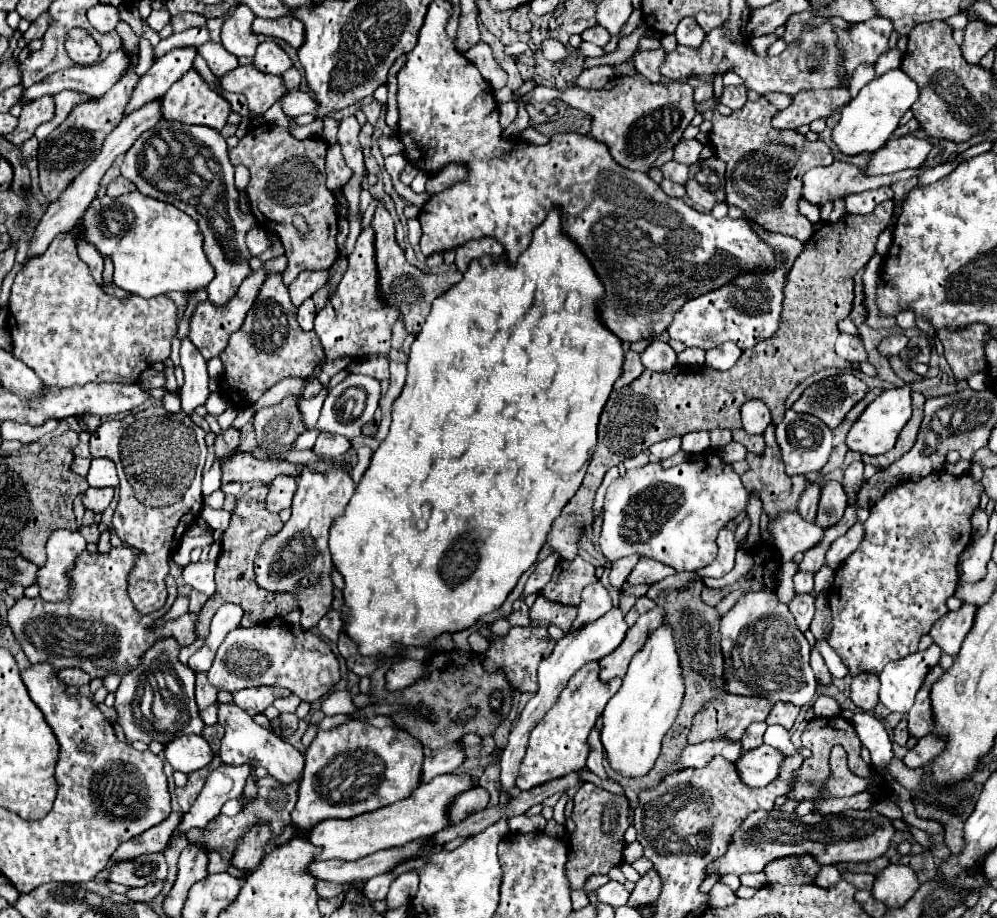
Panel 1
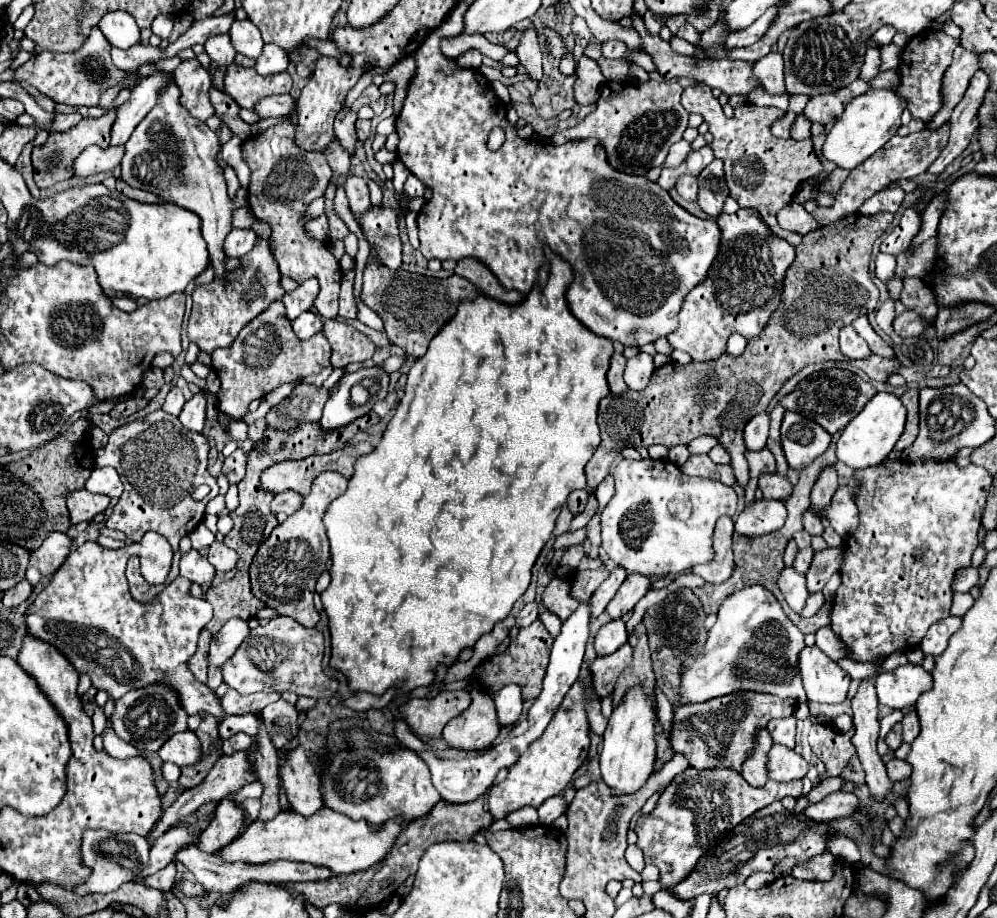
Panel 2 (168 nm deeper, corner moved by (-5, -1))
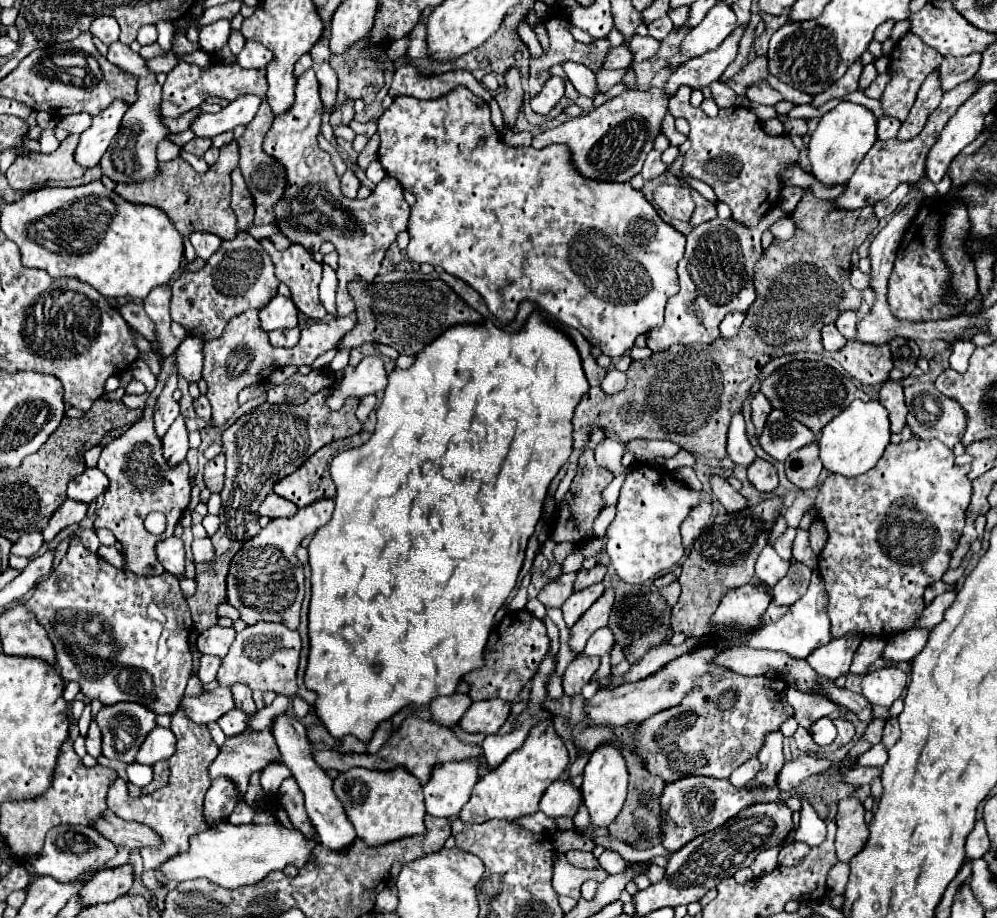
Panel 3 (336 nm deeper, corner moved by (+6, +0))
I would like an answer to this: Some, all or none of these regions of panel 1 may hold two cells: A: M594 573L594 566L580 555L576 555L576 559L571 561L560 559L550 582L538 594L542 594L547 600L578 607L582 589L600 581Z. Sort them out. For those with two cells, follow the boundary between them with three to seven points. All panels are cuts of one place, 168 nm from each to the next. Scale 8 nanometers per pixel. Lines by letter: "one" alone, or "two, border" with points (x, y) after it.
A: one

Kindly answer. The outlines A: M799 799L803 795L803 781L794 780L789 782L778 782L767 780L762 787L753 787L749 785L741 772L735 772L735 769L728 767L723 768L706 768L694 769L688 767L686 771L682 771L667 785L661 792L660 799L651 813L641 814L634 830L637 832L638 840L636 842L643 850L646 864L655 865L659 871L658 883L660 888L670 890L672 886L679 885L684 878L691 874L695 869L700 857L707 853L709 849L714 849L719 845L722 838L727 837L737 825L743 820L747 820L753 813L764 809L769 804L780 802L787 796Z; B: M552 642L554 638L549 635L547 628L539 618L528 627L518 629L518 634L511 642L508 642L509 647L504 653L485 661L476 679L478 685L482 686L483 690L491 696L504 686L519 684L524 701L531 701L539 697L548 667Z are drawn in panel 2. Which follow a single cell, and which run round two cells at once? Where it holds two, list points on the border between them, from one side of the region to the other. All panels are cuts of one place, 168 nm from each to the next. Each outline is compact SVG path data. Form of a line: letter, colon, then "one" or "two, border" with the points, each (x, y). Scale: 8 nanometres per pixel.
A: one
B: one

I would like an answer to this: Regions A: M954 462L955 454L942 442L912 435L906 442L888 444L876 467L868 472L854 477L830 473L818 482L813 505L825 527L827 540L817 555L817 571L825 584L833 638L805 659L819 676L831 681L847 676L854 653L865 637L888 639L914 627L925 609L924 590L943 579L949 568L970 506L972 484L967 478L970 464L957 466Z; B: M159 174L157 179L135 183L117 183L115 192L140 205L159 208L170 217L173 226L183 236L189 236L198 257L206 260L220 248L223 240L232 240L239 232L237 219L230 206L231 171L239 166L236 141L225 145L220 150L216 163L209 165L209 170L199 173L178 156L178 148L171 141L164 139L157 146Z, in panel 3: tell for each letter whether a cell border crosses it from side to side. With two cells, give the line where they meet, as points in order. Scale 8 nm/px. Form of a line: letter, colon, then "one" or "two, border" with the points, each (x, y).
A: two, border (865, 636), (856, 632), (847, 632), (833, 639)
B: two, border (188, 235), (194, 230), (205, 231), (214, 233), (222, 241)

